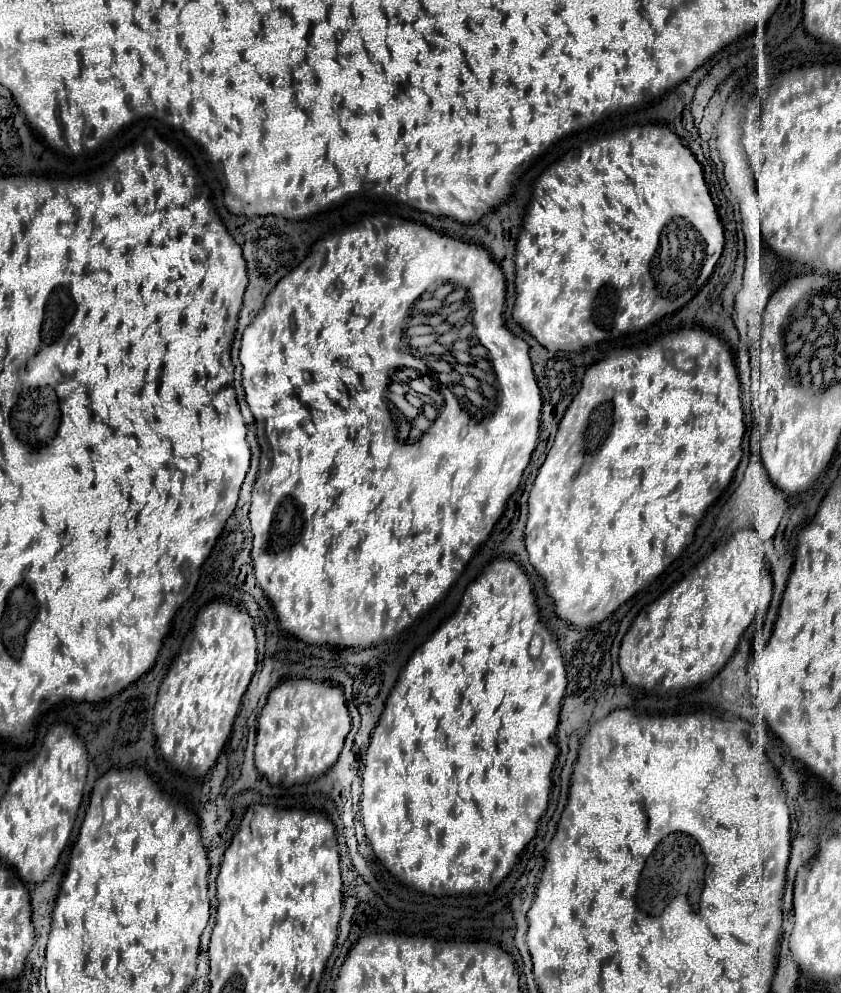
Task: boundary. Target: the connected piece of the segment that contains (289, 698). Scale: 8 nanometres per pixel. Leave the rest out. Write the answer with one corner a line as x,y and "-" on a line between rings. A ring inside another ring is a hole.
286,679
284,685
278,685
270,691
268,703
258,717
258,735
256,735
256,769
270,785
302,785
324,775
334,761
338,759
344,739
350,731
350,713
344,701
344,693
338,685
316,683
310,679

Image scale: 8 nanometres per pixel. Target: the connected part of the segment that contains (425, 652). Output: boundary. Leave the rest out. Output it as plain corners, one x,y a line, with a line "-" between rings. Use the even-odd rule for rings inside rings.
508,557
494,559
486,567
484,575
480,575
474,583
468,585
454,617
450,617
420,649
414,651
414,655
410,657
408,665
400,673
394,689
386,699
382,719
374,729
370,747
366,751
366,767
362,773
362,817
364,817
366,837
372,845
374,855
400,883
418,889
422,893
456,895
456,893
492,893
508,877
524,847
534,839
538,821
548,807
548,797
552,789
550,773
558,757
556,727
558,727
560,701
564,697
564,691
566,691
566,669
562,653
558,643
552,639
550,631
540,621
538,607
532,595
532,585
526,573

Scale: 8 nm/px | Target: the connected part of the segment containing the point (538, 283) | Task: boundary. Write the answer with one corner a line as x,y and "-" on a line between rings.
634,125
630,129
622,129
600,137
580,151
566,153
558,163
554,163
544,175
540,175
534,185
538,185
533,193
528,215
524,219
522,233
516,245
516,303
512,317
546,349
552,351
580,351
600,341
616,339
628,333
638,333
648,325
660,321
666,315
672,315
688,305
688,301
706,285
714,267
724,249
724,227
718,217
718,209
710,197
708,185
704,181
702,165
696,161
692,151
682,145
678,135
666,125

